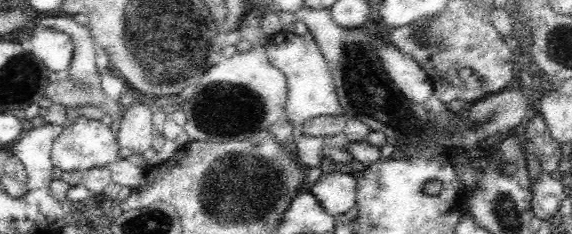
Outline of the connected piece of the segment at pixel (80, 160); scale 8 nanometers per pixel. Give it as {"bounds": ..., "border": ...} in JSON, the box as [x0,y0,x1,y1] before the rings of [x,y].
{"bounds":[51,116,121,171],"border":[[[86,116],[78,118],[72,125],[66,125],[53,143],[51,163],[53,168],[64,171],[88,171],[96,167],[113,165],[119,159],[121,147],[110,127],[100,121],[92,121]]]}

